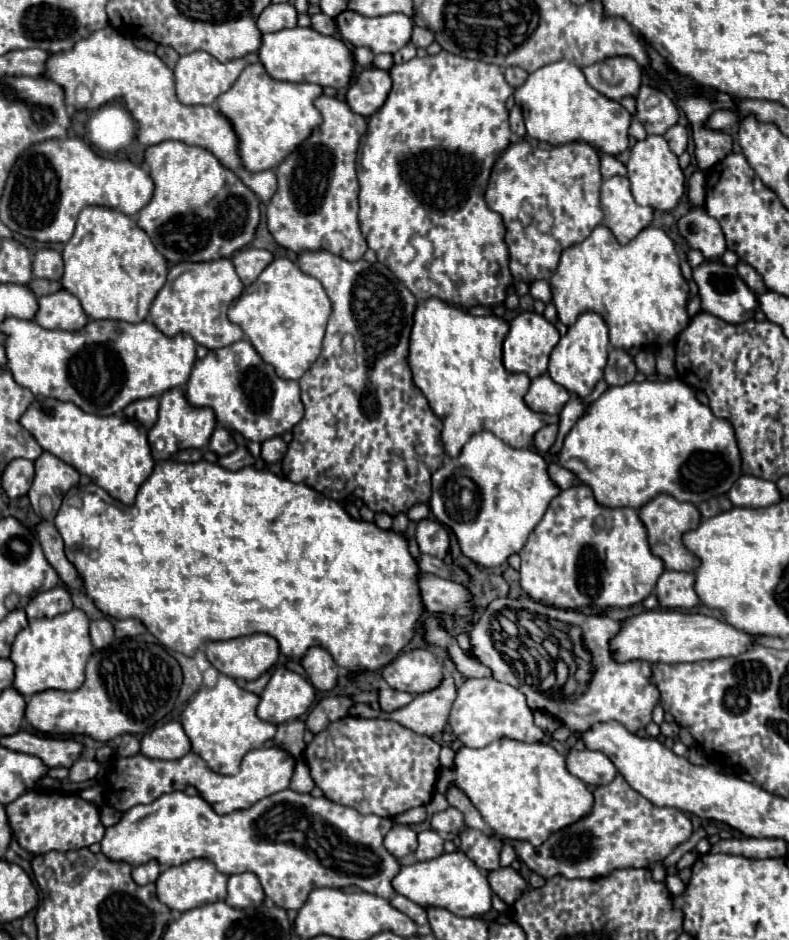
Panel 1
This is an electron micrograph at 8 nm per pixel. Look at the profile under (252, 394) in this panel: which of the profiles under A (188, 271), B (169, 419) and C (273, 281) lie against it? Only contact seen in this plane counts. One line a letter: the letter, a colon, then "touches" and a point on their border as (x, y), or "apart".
A: touches (222, 347)
B: touches (201, 407)
C: touches (268, 363)

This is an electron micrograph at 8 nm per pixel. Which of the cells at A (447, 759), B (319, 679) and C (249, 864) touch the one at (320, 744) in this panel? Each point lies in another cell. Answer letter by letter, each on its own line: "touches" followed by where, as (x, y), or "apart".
A: touches (438, 757)
B: apart
C: touches (356, 809)

